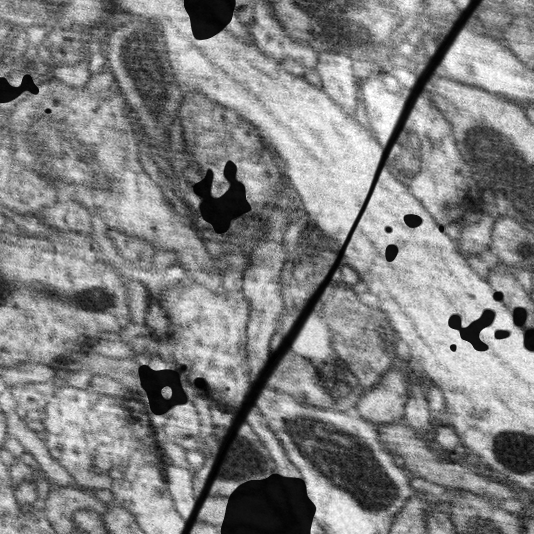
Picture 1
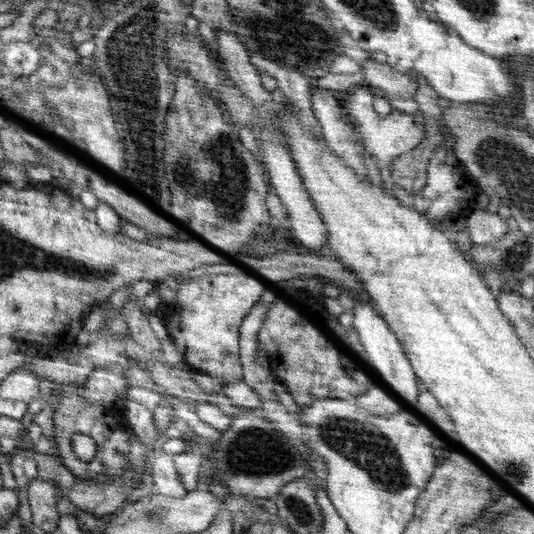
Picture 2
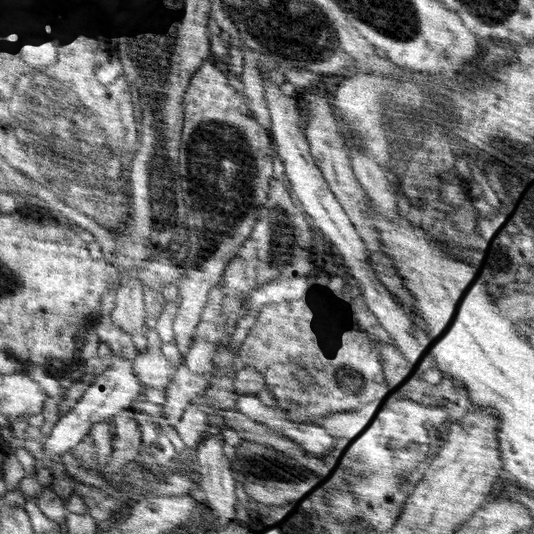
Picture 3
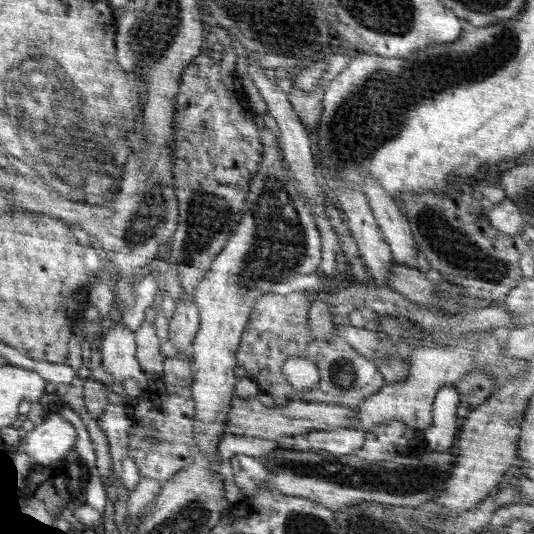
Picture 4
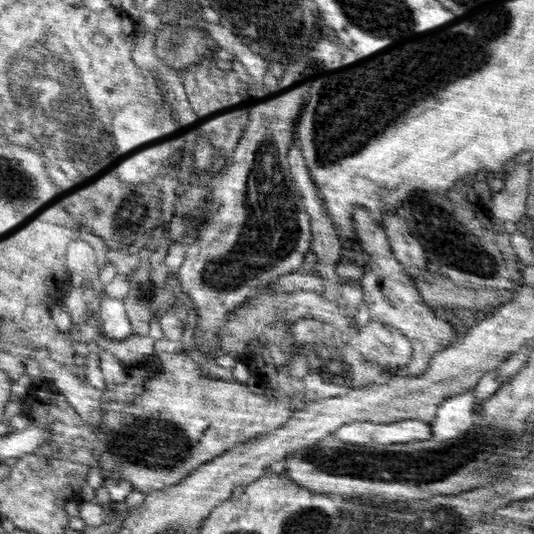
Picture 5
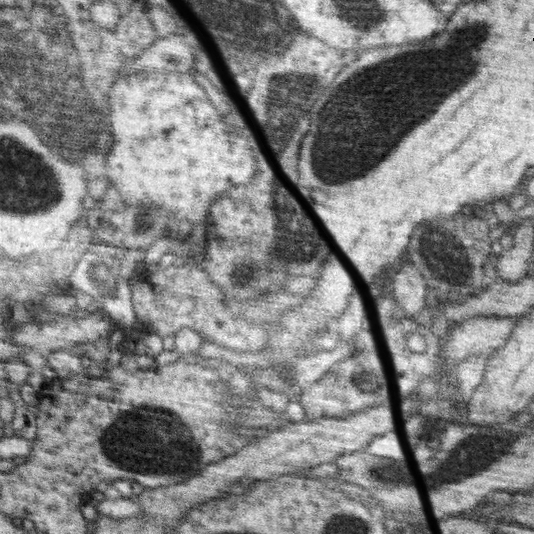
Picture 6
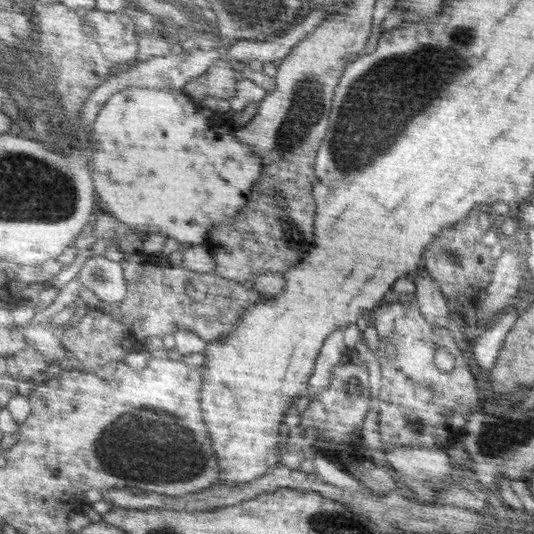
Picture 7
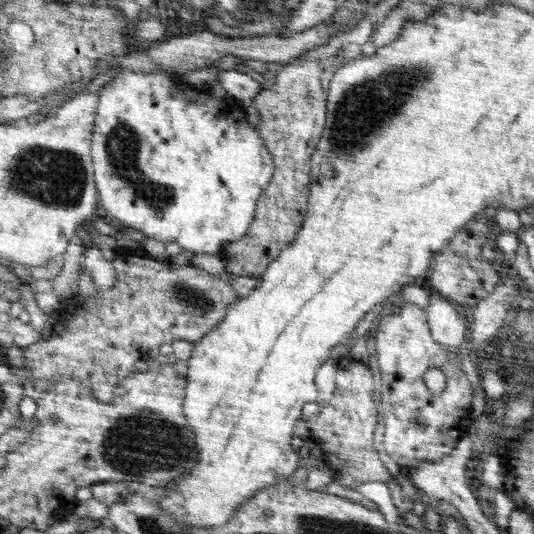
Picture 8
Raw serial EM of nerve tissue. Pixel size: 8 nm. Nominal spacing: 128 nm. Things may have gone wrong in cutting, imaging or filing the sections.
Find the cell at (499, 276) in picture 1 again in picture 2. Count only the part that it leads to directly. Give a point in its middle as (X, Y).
(521, 311)

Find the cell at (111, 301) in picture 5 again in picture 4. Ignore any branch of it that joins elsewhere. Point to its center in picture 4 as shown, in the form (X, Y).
(119, 356)

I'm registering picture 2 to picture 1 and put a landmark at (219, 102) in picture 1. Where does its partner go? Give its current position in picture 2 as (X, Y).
(200, 113)

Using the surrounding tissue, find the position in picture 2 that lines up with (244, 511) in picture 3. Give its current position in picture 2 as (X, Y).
(244, 501)

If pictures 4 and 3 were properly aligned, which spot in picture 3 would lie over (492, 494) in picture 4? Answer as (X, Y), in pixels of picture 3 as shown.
(486, 488)

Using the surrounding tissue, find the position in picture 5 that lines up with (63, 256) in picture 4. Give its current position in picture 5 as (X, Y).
(55, 240)

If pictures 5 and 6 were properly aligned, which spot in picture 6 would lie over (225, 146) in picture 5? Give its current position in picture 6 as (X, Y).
(248, 146)

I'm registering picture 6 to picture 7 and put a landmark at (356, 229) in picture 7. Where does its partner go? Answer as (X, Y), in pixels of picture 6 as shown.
(342, 232)

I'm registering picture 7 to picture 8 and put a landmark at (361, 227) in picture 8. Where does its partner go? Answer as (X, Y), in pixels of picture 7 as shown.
(367, 227)

